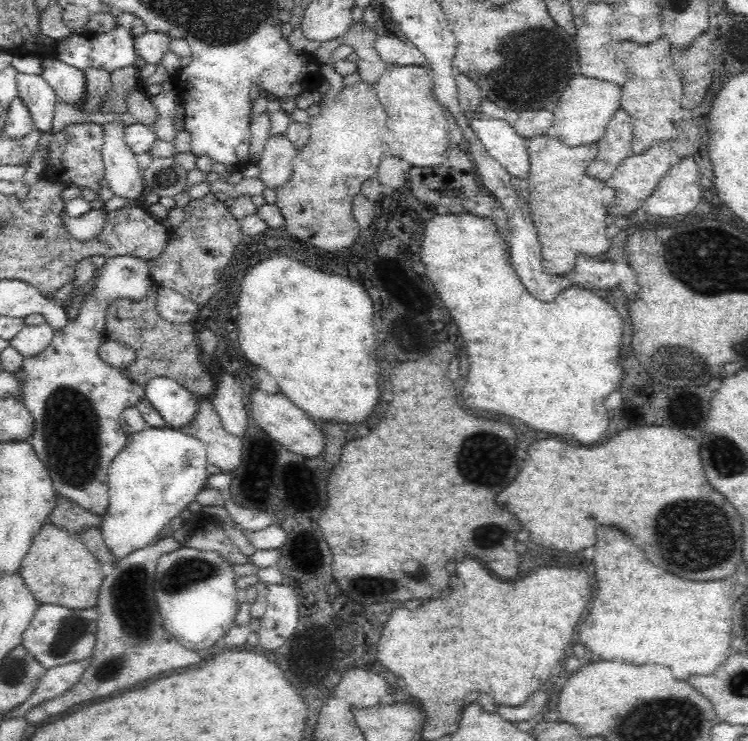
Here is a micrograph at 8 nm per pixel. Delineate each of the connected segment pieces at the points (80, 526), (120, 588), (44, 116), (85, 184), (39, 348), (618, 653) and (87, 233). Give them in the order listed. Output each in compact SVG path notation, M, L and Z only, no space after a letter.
M58 496L56 508L49 516L49 522L65 528L70 533L80 534L87 528L100 529L103 523L103 516L82 508L72 499Z
M164 537L157 543L152 542L131 552L107 569L95 607L98 612L97 638L90 664L84 668L82 676L70 690L31 710L26 718L29 724L38 724L50 716L66 712L74 704L110 696L116 690L158 676L158 672L196 664L196 652L190 652L174 642L174 638L170 638L170 634L164 630L153 590L158 558L180 547L180 542L174 540L174 537Z
M18 72L16 84L19 98L30 110L35 129L39 133L51 131L58 99L47 80L42 76Z
M70 124L64 130L52 134L52 141L46 148L45 166L40 178L45 181L56 181L64 186L77 186L81 190L87 188L98 193L102 185L100 181L105 178L105 165L101 156L102 145L104 145L103 126L100 124Z
M46 322L40 326L24 325L24 328L10 341L10 345L22 356L36 356L50 346L54 335L54 329Z
M602 526L598 530L596 542L596 596L590 612L580 620L578 638L602 660L622 658L630 664L662 664L668 666L674 678L684 678L688 674L710 674L730 656L730 630L732 630L732 604L730 590L732 584L726 580L694 582L682 580L666 570L648 562L642 552L632 544L628 536L612 526Z
M91 207L86 214L64 221L69 236L79 242L90 242L104 232L108 226L108 212L103 208Z

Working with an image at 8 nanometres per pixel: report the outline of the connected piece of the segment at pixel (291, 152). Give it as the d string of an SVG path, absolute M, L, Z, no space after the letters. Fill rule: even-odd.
M274 134L266 142L260 158L260 180L269 188L281 187L293 173L293 158L298 148L283 134Z

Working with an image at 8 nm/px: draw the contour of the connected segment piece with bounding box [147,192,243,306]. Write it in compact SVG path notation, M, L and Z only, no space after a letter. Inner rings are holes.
M210 192L201 199L191 200L181 211L184 213L182 224L172 229L164 252L150 259L148 268L156 286L174 289L184 298L204 306L218 292L216 284L220 274L243 238L240 221L227 204Z

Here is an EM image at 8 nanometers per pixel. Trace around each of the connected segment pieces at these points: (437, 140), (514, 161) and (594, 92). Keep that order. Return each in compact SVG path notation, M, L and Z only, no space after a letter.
M389 66L374 84L379 101L386 111L383 135L387 152L406 160L410 166L430 168L442 164L450 148L449 123L433 94L430 71L422 66Z
M492 117L471 118L469 124L486 147L488 155L494 157L506 172L527 179L531 164L528 155L528 140L522 138L506 120Z
M578 74L566 86L560 102L554 108L552 134L566 146L580 146L597 143L604 136L608 122L621 104L621 88L616 84L591 79Z

